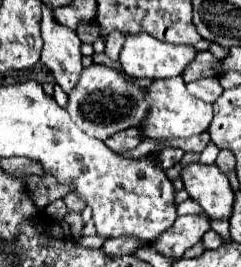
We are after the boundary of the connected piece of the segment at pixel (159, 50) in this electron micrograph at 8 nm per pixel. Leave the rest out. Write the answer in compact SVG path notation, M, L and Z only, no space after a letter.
M142 33L126 37L120 53L120 65L130 77L178 77L194 55L196 51L190 45L164 43L148 33Z

